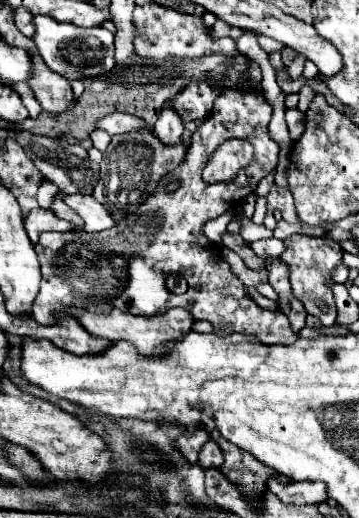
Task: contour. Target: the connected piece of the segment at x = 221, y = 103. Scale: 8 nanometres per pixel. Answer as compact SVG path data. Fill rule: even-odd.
M208 81L214 89L220 91L220 95L214 101L212 115L205 119L190 138L190 145L186 151L186 159L182 167L178 167L166 185L160 183L152 197L146 199L144 205L138 207L136 213L126 217L124 221L118 221L114 227L100 231L100 233L44 233L42 235L42 251L40 251L40 265L42 265L42 285L36 295L36 301L32 305L32 319L44 325L50 325L54 321L54 315L66 315L64 307L80 307L96 313L108 311L108 307L128 309L136 315L156 315L160 311L166 311L170 307L184 307L188 309L196 319L206 319L214 325L218 335L230 335L230 333L244 333L250 337L260 339L266 345L292 345L298 335L292 331L288 317L284 313L268 311L258 307L244 291L242 283L236 279L236 275L230 271L230 267L220 261L220 247L212 243L204 235L204 223L210 219L216 219L224 213L228 213L234 205L240 203L248 193L252 193L258 187L258 181L266 177L270 171L276 169L278 163L278 145L268 137L268 123L272 117L272 107L266 103L262 93L242 93L230 87L222 87L218 81ZM240 137L254 145L254 163L250 163L234 181L210 185L202 181L202 169L212 153L228 139ZM170 183L176 183L174 191L166 191ZM172 273L182 273L188 279L190 289L182 295L174 295L166 289L166 279Z

